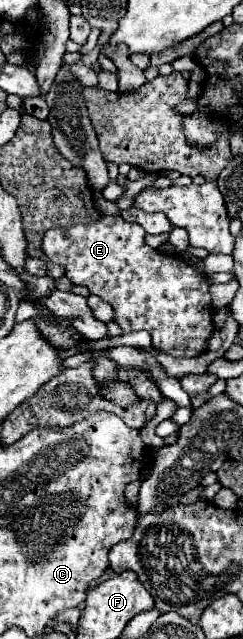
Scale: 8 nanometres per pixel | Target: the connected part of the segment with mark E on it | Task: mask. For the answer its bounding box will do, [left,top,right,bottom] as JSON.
[43,215,213,357]

